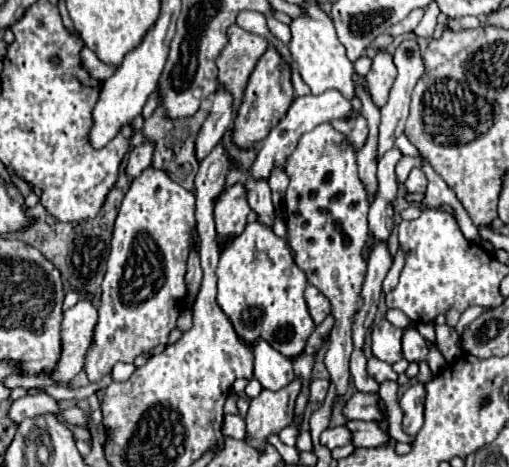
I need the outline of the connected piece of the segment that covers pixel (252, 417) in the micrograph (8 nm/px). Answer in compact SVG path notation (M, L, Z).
M296 376L288 386L280 390L262 390L260 396L250 400L250 408L246 418L246 430L250 442L256 448L264 446L264 440L272 432L280 432L294 418L296 398L302 390L302 380Z

